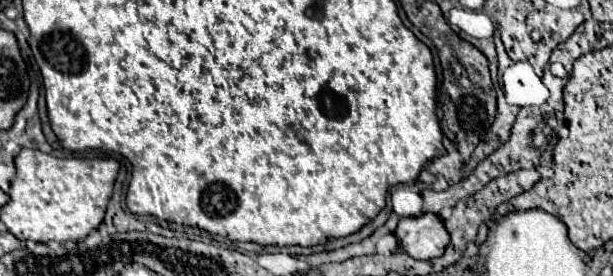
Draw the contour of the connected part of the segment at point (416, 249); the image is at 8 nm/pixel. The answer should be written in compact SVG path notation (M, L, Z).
M423 213L419 217L403 217L395 229L395 235L411 257L433 259L441 257L451 241L443 221L435 213Z

